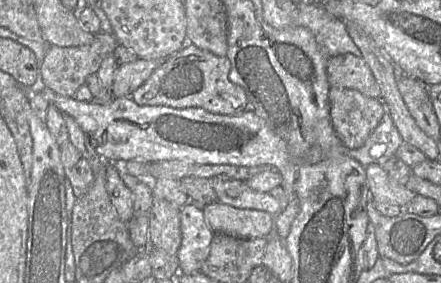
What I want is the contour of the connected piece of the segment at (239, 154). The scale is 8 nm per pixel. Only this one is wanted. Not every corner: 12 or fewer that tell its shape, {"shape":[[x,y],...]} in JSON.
{"shape":[[40,93],[106,161],[297,164],[254,111]]}

